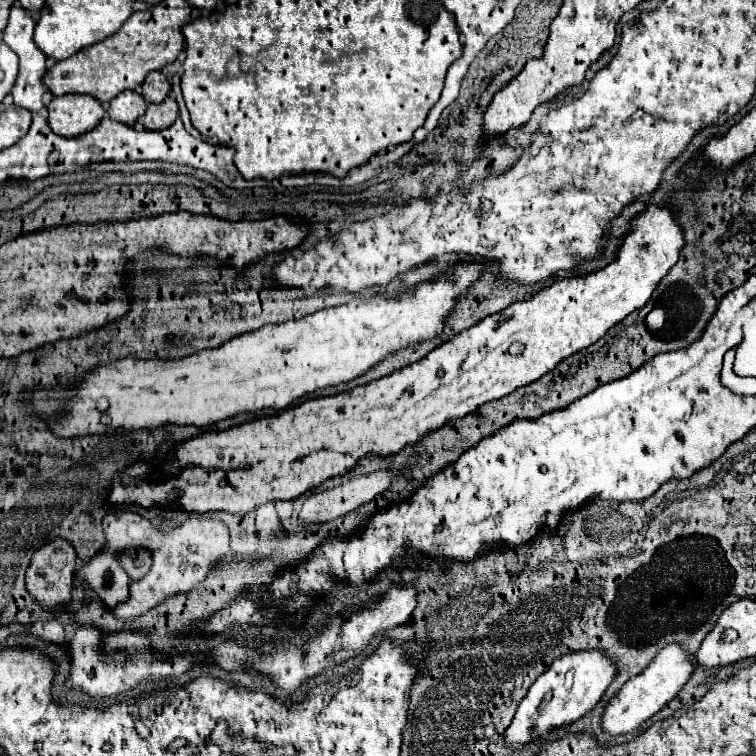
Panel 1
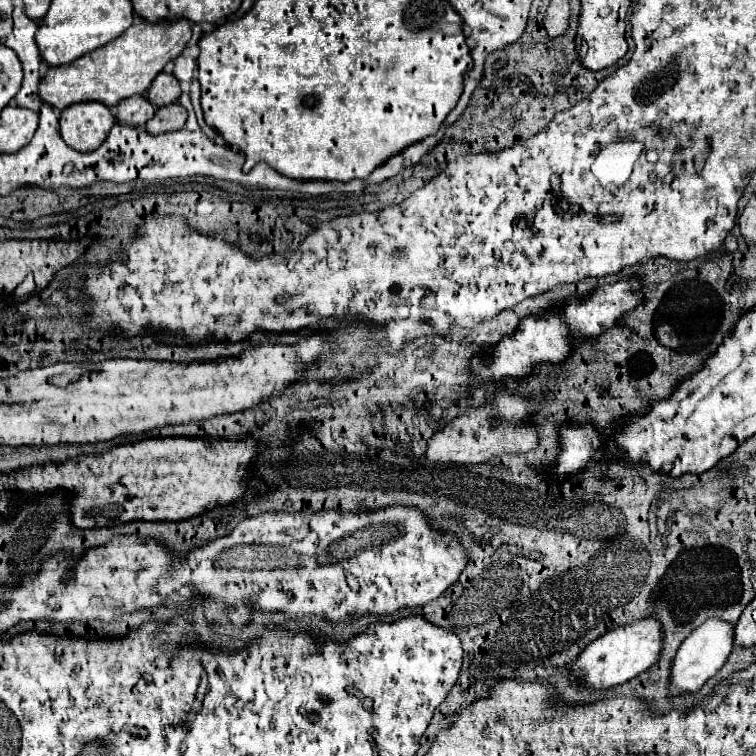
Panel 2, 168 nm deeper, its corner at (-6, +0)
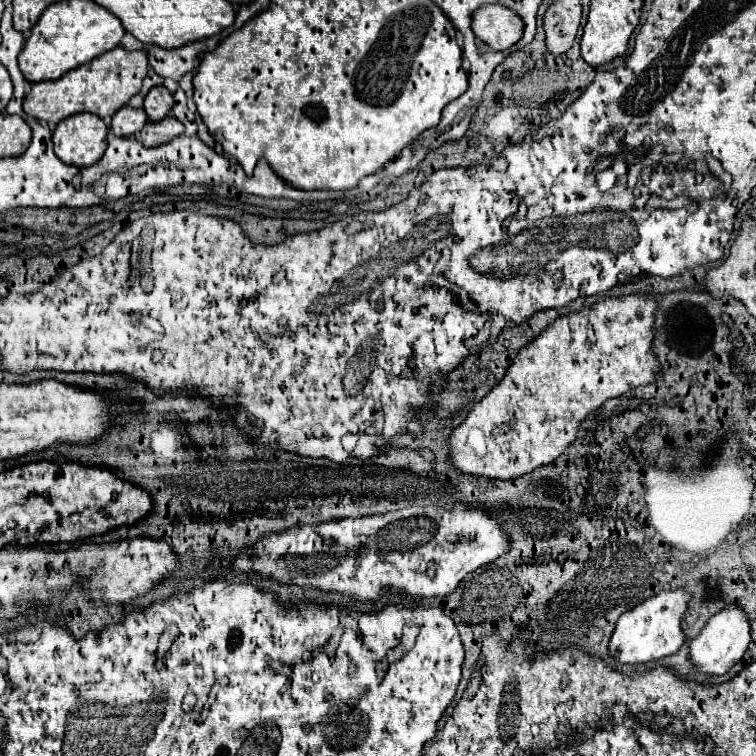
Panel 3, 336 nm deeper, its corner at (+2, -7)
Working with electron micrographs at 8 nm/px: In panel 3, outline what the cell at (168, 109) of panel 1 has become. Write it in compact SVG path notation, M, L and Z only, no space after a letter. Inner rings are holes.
M165 116L159 122L147 122L145 128L139 132L139 136L141 136L141 142L151 148L151 146L161 146L181 136L183 130L185 130L183 124L175 116Z

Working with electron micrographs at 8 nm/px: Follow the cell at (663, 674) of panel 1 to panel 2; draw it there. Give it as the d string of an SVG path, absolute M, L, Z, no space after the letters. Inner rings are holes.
M709 619L705 621L701 627L697 627L679 647L675 659L673 659L673 667L671 667L671 683L669 689L671 693L679 693L679 691L689 691L695 693L703 687L703 683L707 679L711 679L729 659L731 651L733 651L733 623L727 621L717 621L717 619Z

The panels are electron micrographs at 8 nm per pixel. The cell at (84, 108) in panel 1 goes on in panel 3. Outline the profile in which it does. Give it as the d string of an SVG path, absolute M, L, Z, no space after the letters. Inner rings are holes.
M73 114L61 120L53 132L55 154L65 164L89 166L107 148L107 126L93 114Z

